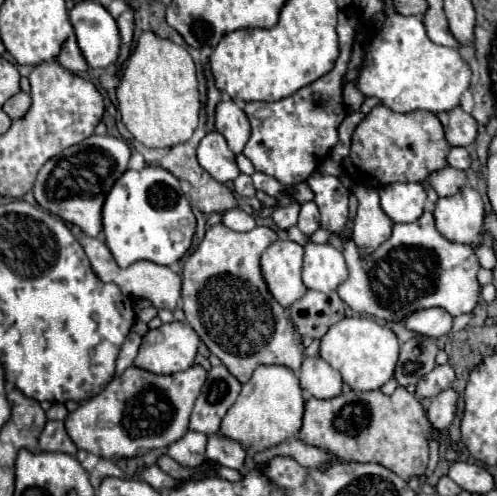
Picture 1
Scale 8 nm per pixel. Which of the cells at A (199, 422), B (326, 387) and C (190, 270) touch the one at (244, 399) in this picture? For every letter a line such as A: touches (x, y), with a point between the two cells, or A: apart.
A: touches (229, 408)
B: touches (300, 386)
C: touches (271, 364)

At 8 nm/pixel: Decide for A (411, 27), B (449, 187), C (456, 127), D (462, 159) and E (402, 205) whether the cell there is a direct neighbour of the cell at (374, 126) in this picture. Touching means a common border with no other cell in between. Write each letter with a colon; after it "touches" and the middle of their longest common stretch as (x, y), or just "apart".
A: touches (407, 112)
B: touches (435, 170)
C: touches (442, 129)
D: touches (446, 155)
E: touches (400, 181)

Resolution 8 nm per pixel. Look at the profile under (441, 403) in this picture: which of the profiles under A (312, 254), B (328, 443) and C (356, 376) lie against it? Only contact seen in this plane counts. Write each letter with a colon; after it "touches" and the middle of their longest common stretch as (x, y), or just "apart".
A: apart
B: touches (427, 419)
C: apart

